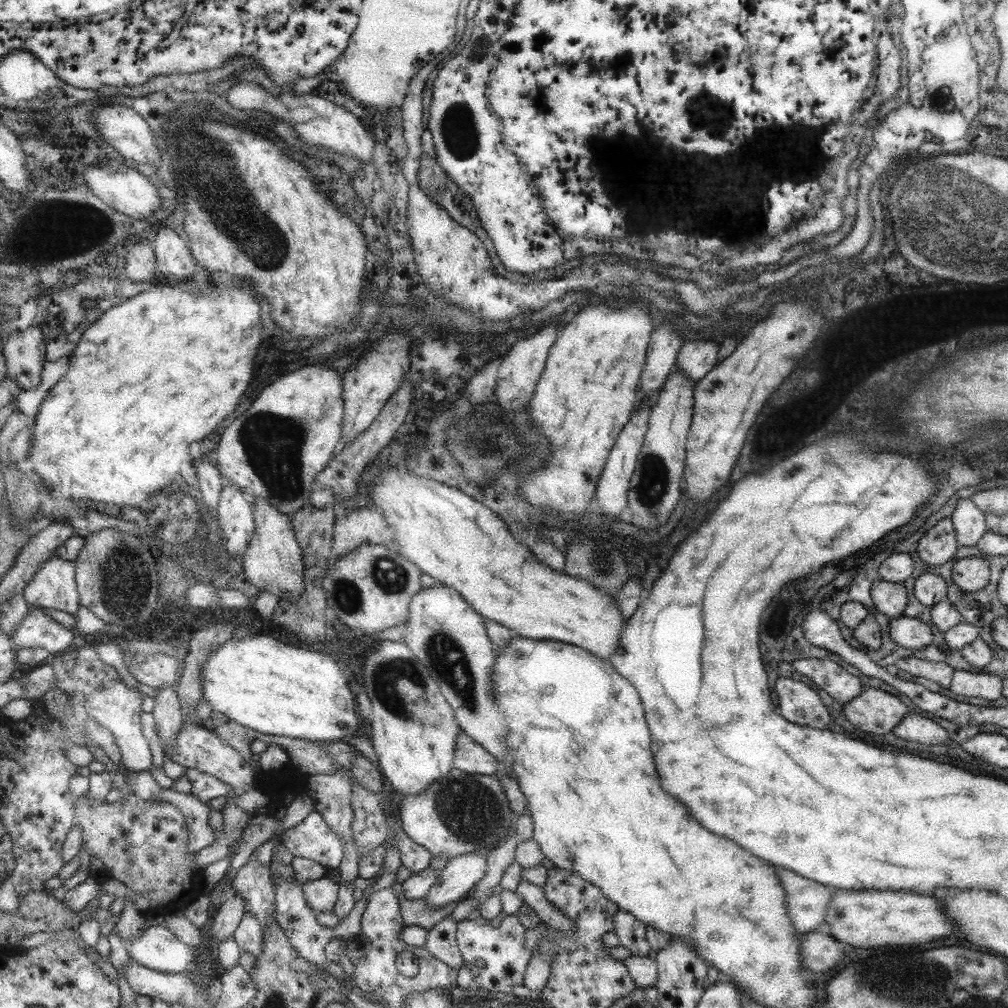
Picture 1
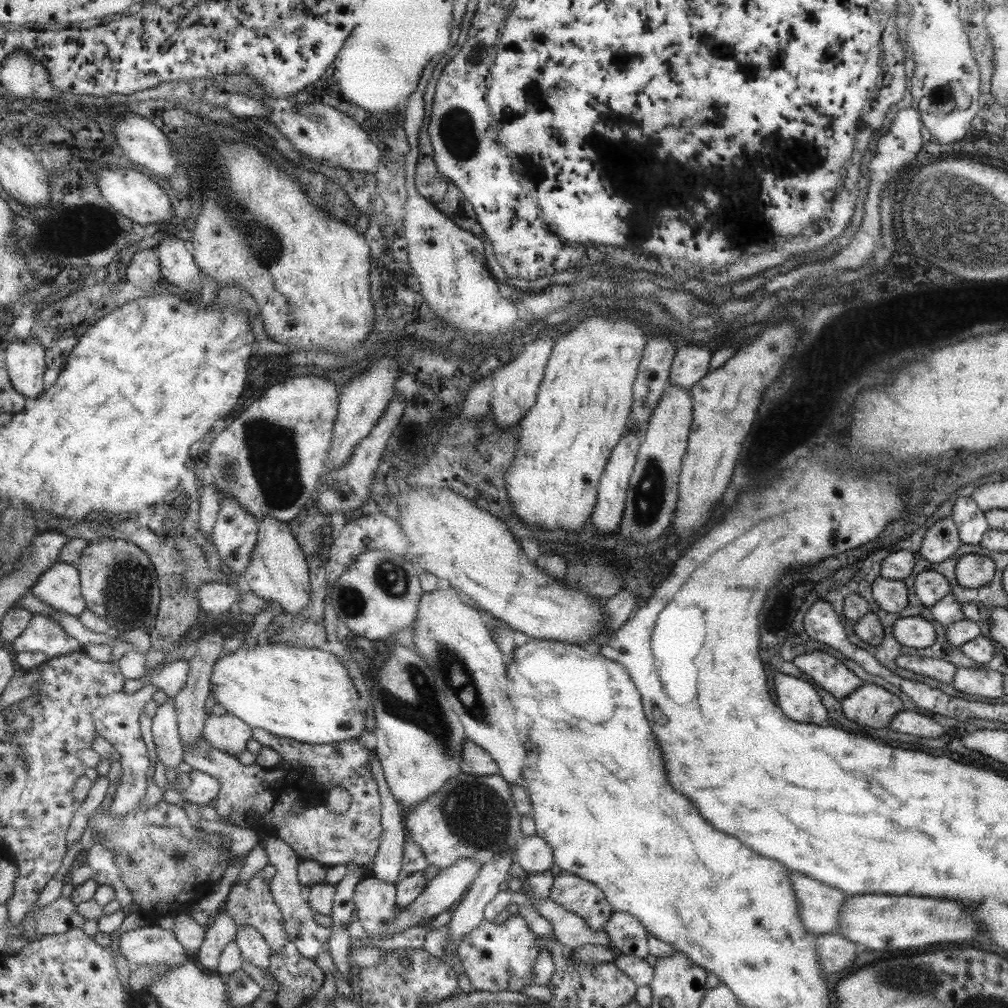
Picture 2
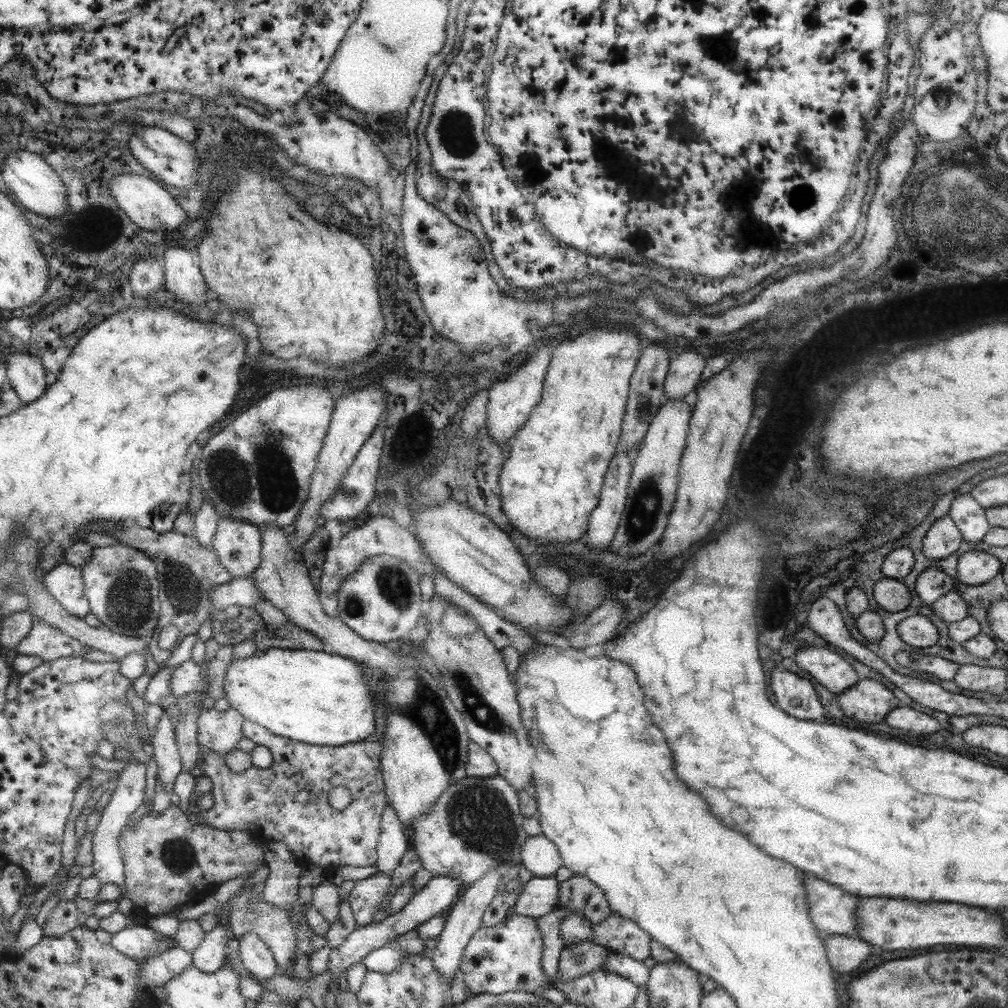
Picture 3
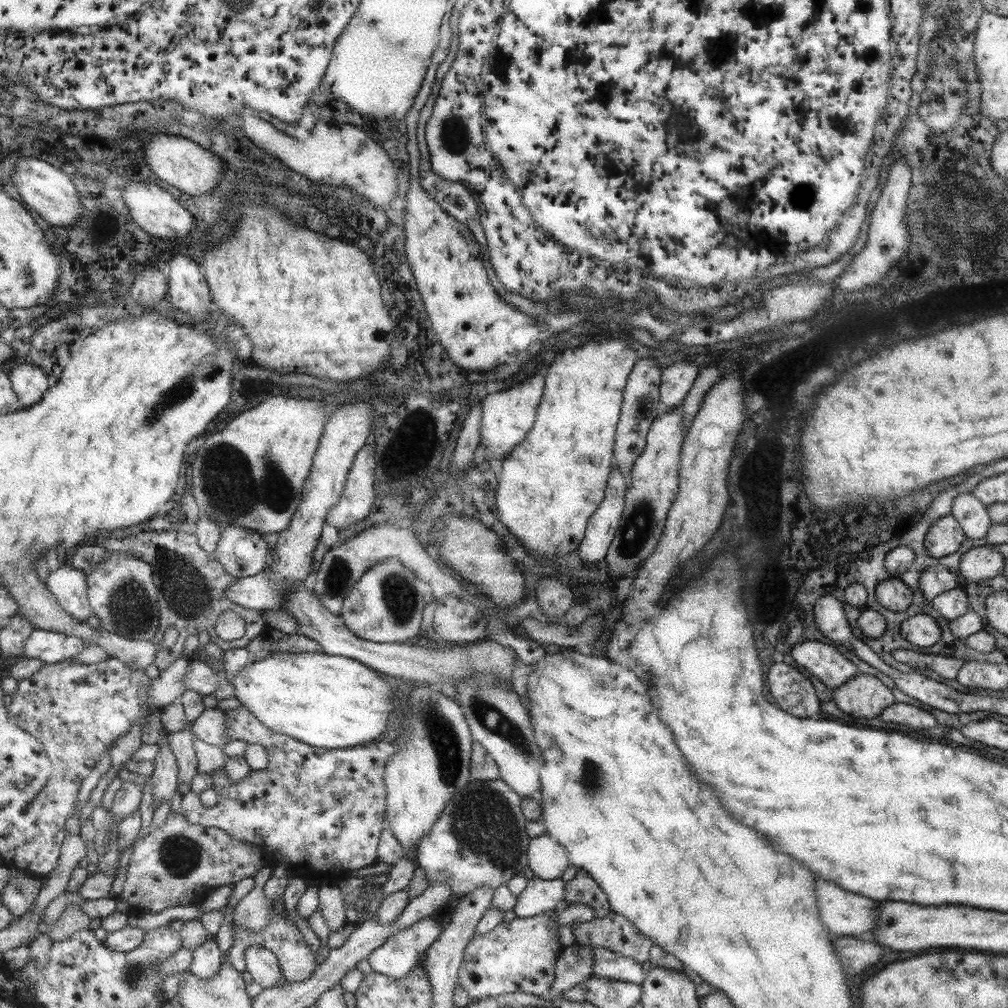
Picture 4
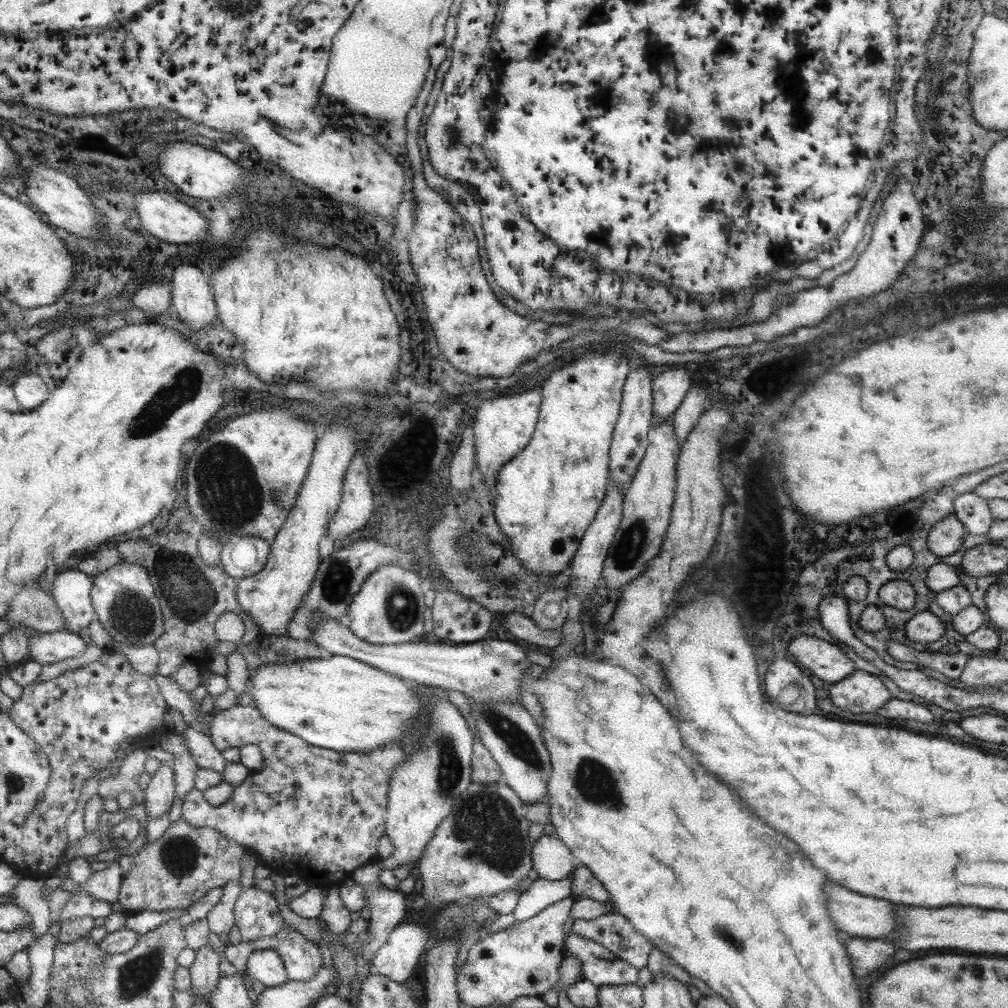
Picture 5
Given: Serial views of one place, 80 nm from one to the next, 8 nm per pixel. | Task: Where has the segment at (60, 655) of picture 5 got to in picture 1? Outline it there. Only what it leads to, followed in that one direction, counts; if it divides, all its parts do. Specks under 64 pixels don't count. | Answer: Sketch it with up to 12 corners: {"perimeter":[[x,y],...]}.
{"perimeter":[[32,606],[14,632],[17,649],[67,652],[74,632]]}

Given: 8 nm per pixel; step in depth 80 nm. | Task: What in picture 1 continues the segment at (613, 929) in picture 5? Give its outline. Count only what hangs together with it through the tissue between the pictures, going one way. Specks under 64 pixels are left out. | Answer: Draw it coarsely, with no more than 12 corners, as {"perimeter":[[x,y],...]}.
{"perimeter":[[630,912],[614,914],[619,944],[635,956],[647,956],[646,924]]}

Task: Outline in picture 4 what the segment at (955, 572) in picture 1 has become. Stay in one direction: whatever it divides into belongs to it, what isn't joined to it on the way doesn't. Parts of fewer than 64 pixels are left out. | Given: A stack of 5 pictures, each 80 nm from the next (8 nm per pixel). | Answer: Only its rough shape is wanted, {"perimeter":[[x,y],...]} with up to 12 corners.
{"perimeter":[[991,546],[961,555],[958,573],[967,582],[1001,574],[1004,560]]}

